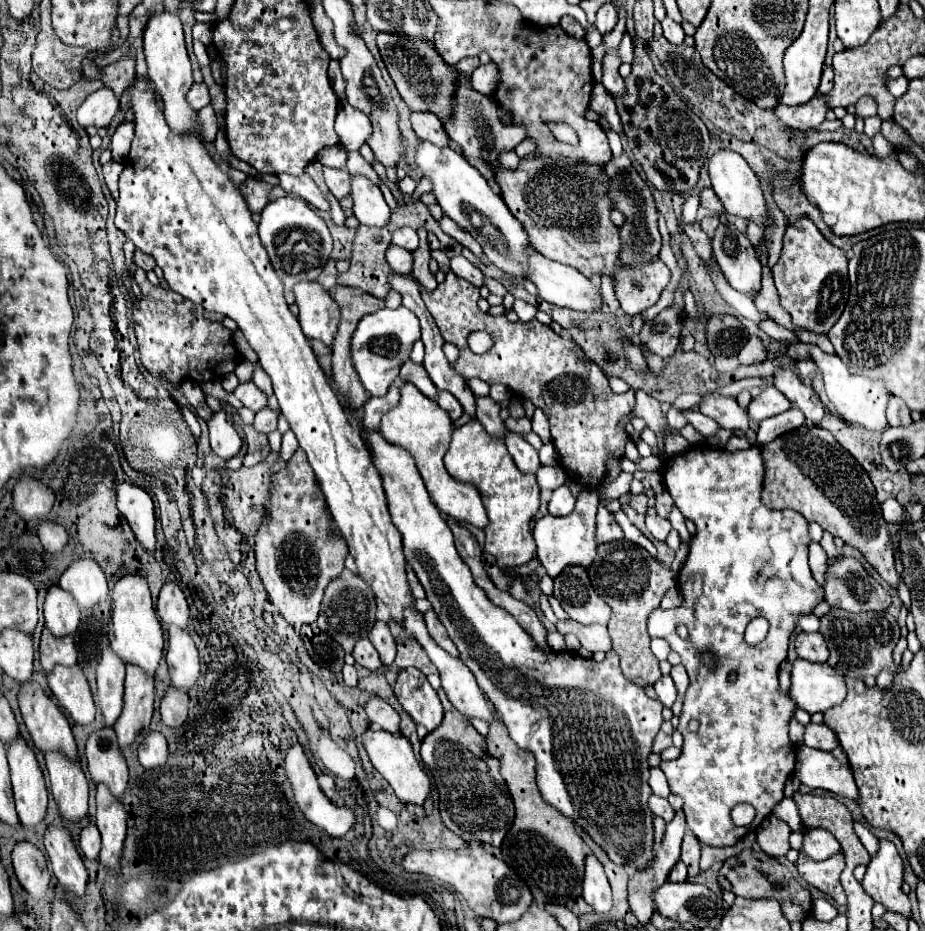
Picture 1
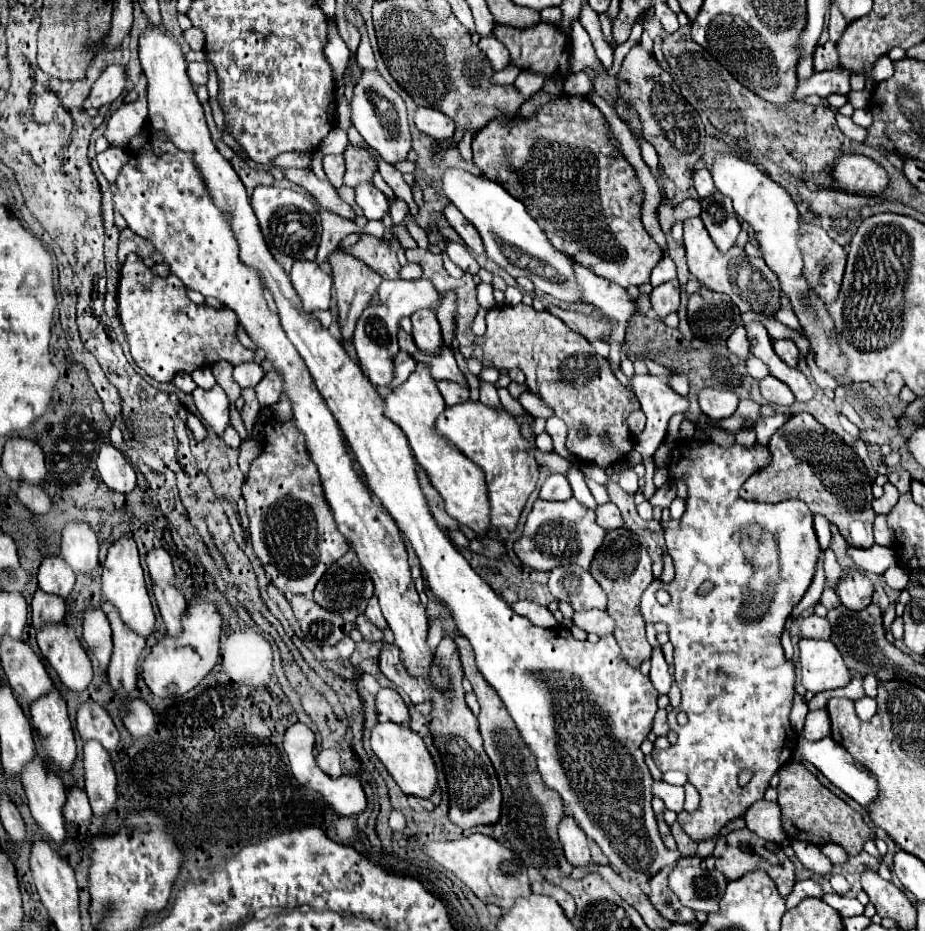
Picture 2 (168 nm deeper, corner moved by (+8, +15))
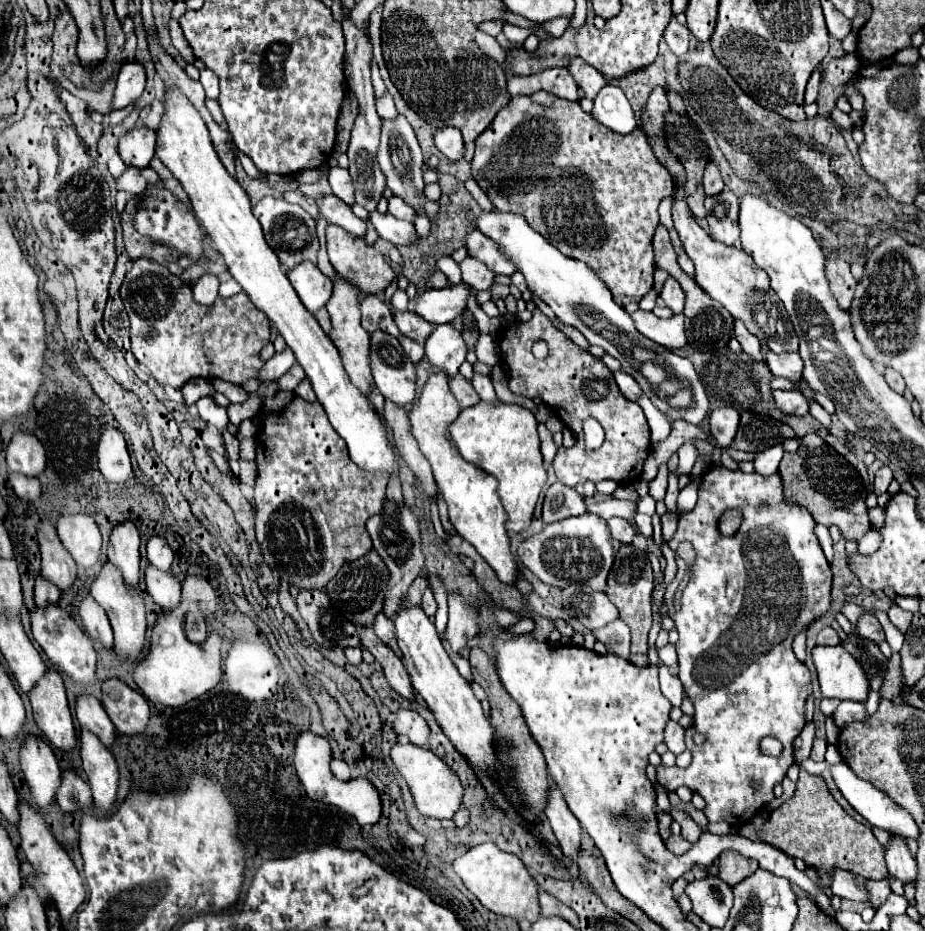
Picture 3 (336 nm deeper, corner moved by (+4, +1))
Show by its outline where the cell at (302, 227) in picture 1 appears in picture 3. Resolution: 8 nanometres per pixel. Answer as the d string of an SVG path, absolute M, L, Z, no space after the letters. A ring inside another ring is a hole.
M263 197L253 207L253 215L259 219L263 233L265 233L265 241L279 257L283 269L293 269L295 265L299 265L305 259L309 259L311 263L317 263L319 239L315 233L315 221L305 209L301 209L299 205L291 205L281 197Z

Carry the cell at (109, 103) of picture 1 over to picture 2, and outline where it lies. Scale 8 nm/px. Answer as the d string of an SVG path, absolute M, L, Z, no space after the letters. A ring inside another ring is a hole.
M111 65L107 67L99 79L91 85L91 91L89 91L89 105L91 107L103 107L103 105L109 105L113 103L123 87L125 87L125 81L127 81L127 71L121 67L121 65Z

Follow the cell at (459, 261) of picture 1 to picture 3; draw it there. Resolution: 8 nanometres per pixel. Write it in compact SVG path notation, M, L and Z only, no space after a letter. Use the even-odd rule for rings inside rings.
M467 257L465 261L461 261L461 271L463 271L463 283L471 285L477 291L489 289L493 285L495 273L491 269L487 269L483 263L479 263L477 259Z

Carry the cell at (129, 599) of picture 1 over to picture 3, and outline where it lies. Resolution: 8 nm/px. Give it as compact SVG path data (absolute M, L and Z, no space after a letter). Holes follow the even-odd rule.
M125 519L113 527L111 539L107 545L107 555L113 565L123 573L125 583L131 589L137 589L139 581L139 533L133 521Z

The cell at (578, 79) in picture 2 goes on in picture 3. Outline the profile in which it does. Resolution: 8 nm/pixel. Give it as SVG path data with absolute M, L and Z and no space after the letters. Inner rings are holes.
M579 57L573 59L567 68L575 77L578 87L583 89L587 99L595 99L595 95L606 85L602 73Z

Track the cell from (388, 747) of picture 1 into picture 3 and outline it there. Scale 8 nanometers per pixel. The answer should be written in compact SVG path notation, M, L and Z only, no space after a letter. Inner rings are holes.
M397 743L391 749L391 759L397 765L399 773L405 777L405 781L409 783L415 805L421 815L433 817L433 819L453 819L453 815L461 807L463 785L461 785L457 773L445 761L441 761L427 747L417 747L413 743Z

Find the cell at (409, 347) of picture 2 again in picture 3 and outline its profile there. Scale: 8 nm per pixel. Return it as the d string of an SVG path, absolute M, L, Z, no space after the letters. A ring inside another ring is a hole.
M363 295L360 300L360 311L361 324L365 331L373 333L375 329L381 329L385 333L391 333L393 337L401 335L387 303L379 295Z

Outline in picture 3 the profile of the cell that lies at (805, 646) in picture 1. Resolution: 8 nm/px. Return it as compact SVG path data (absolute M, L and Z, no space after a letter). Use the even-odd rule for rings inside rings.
M825 627L819 635L817 635L817 645L839 645L839 635L833 627Z

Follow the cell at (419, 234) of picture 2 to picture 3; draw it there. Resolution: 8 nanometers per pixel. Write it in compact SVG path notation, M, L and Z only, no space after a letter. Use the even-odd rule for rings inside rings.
M441 257L441 259L437 261L437 267L439 267L439 271L443 271L443 273L449 277L449 281L451 281L453 285L461 283L461 271L459 271L459 263L455 263L451 257Z

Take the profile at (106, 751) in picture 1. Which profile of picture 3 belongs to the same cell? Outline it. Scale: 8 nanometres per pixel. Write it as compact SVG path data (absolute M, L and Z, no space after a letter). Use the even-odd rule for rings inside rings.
M79 695L75 699L75 715L83 727L93 731L107 747L111 747L115 739L115 725L105 713L101 701L93 695Z

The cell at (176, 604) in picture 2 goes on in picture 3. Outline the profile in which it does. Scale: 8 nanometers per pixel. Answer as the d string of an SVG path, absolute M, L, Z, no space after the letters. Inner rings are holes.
M147 565L145 569L145 583L147 583L147 593L153 597L153 601L163 607L171 609L179 603L181 599L181 583L167 571L159 571L157 567Z

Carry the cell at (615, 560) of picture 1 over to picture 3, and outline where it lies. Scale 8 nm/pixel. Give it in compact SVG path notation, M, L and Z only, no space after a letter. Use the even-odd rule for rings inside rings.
M621 545L607 579L607 597L617 605L619 617L631 627L631 653L647 653L647 635L651 629L651 589L653 569L645 551L633 545Z

